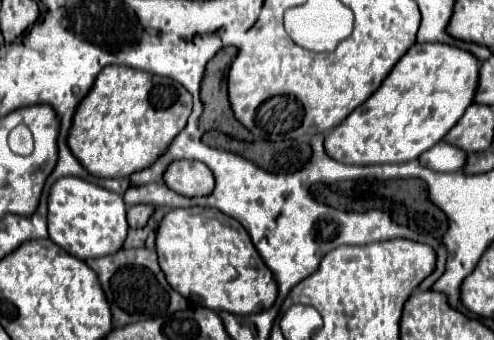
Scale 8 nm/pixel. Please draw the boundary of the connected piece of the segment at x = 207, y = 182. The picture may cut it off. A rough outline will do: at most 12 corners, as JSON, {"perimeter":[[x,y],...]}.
{"perimeter":[[173,161],[163,173],[185,197],[209,195],[213,173],[201,161]]}

